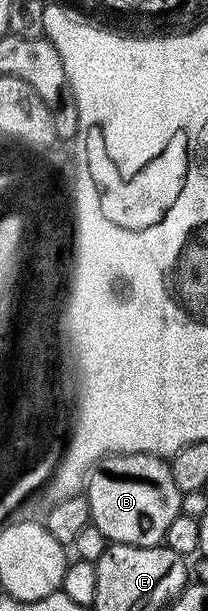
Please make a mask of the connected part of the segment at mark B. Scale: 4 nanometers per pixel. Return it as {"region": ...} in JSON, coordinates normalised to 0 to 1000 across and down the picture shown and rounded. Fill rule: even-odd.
{"region":[[[697,741],[538,743],[452,769],[418,774],[409,810],[438,836],[438,858],[505,874],[538,890],[635,890],[683,897],[740,897],[784,890],[793,867],[832,848],[851,848],[880,830],[880,807],[851,789],[832,789],[817,758],[788,748]]]}

